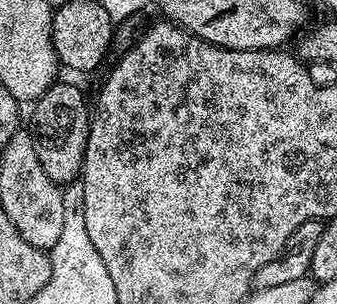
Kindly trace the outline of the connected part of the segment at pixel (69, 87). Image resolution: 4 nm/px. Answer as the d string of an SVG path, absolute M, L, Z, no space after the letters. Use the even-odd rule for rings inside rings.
M55 81L48 92L44 92L44 96L33 103L31 110L34 111L30 114L28 130L33 136L36 158L48 178L58 185L66 186L81 175L92 110L88 102L86 106L86 98L80 87L62 81Z

